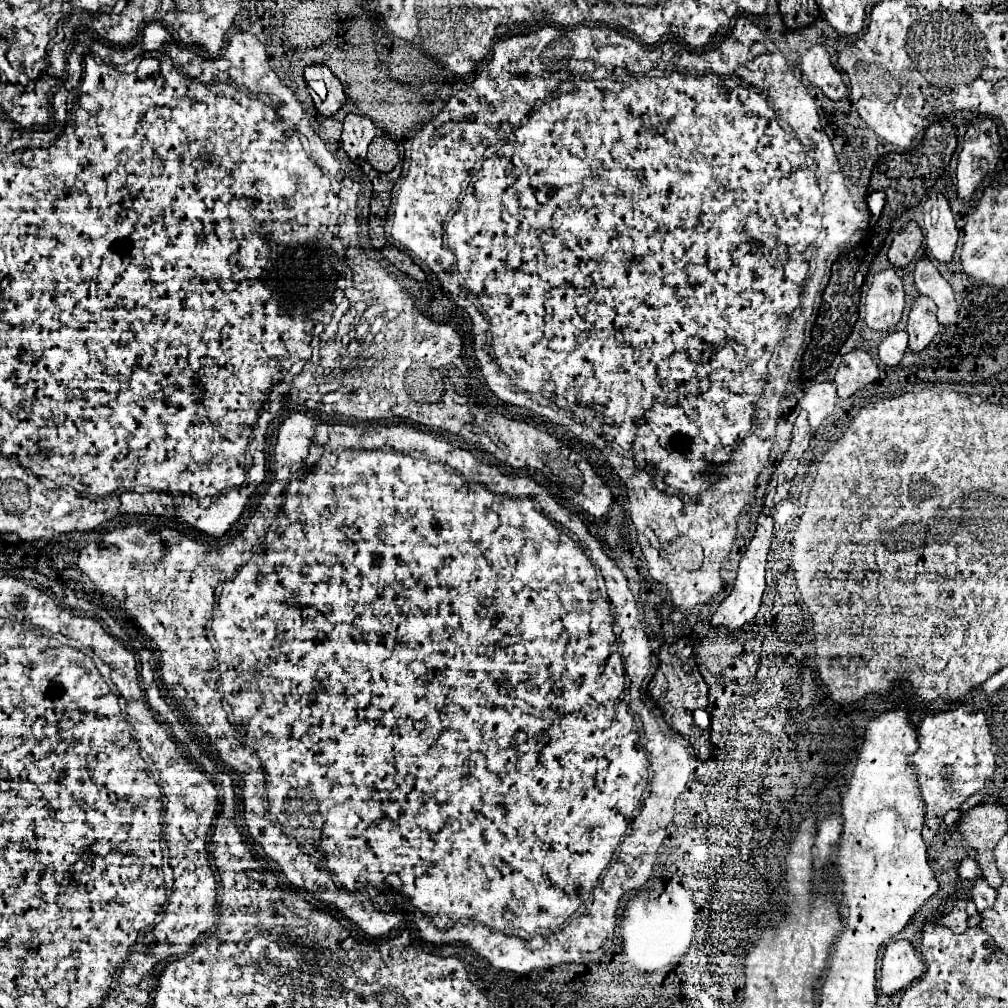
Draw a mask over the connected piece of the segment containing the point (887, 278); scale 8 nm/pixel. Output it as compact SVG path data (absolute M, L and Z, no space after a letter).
M894 268L874 274L870 290L866 294L866 324L872 330L888 332L900 322L904 310L902 278Z

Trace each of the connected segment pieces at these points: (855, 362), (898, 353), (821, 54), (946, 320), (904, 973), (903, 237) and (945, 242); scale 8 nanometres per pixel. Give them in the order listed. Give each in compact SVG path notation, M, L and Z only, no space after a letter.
M852 350L842 356L834 382L838 386L838 396L848 398L856 390L874 382L876 378L878 378L878 364L872 360L872 356L864 350Z
M890 332L882 338L882 342L878 344L878 356L880 362L886 366L896 366L902 356L904 350L908 348L908 334L906 332Z
M820 44L812 46L802 56L802 74L808 78L810 84L818 86L830 100L840 100L846 96L842 74L832 66L830 54Z
M928 256L916 260L914 284L920 294L930 296L938 306L938 312L936 312L938 322L942 326L950 326L956 320L956 310L958 310L954 302L954 292L952 292L952 286L942 278L942 274L938 272L938 268Z
M894 940L884 950L880 972L880 992L892 996L912 984L924 972L924 964L908 940Z
M908 222L894 238L890 250L888 250L888 260L894 264L894 266L908 266L912 260L914 260L914 254L916 250L920 248L922 244L922 230L916 222Z
M930 194L924 202L926 248L938 262L950 262L958 242L954 214L944 194Z

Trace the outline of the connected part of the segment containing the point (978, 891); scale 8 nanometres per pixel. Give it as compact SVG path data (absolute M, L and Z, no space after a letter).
M978 878L978 880L974 882L974 886L972 886L970 894L972 894L972 900L974 900L974 904L976 904L978 912L982 912L982 910L986 910L986 908L994 906L996 890L994 890L994 888L990 888L990 886L988 886L988 882L986 882L984 878Z

